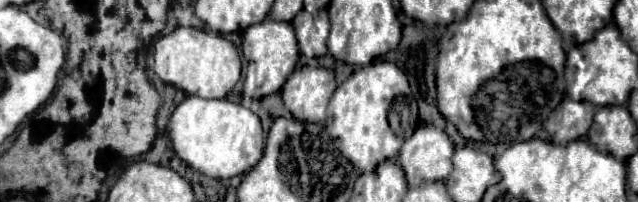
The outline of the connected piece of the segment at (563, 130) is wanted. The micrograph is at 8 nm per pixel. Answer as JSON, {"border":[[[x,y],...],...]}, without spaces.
{"border":[[[564,100],[560,108],[554,110],[552,118],[546,122],[548,132],[552,134],[552,142],[556,144],[568,144],[570,140],[576,140],[588,132],[588,126],[592,124],[594,106],[588,102],[572,102]]]}

